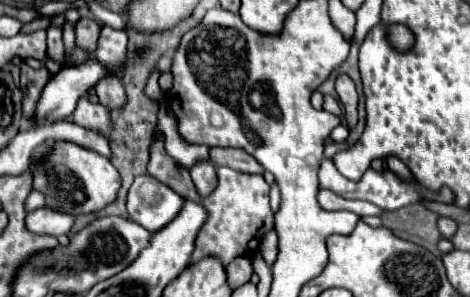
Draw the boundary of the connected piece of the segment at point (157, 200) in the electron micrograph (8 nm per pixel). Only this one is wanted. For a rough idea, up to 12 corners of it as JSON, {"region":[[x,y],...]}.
{"region":[[149,174],[127,192],[129,218],[149,232],[171,222],[183,198]]}

